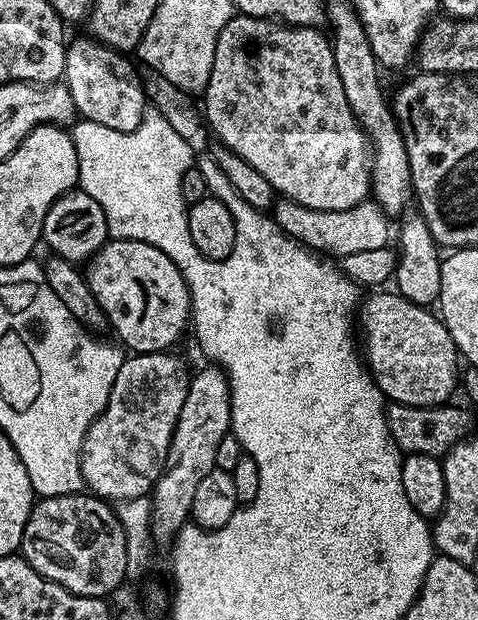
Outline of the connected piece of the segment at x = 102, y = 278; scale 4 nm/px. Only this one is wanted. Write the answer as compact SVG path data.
M111 239L86 262L85 276L89 291L93 291L107 316L110 332L115 332L132 354L170 350L186 329L188 332L192 320L191 288L165 251L147 242Z

